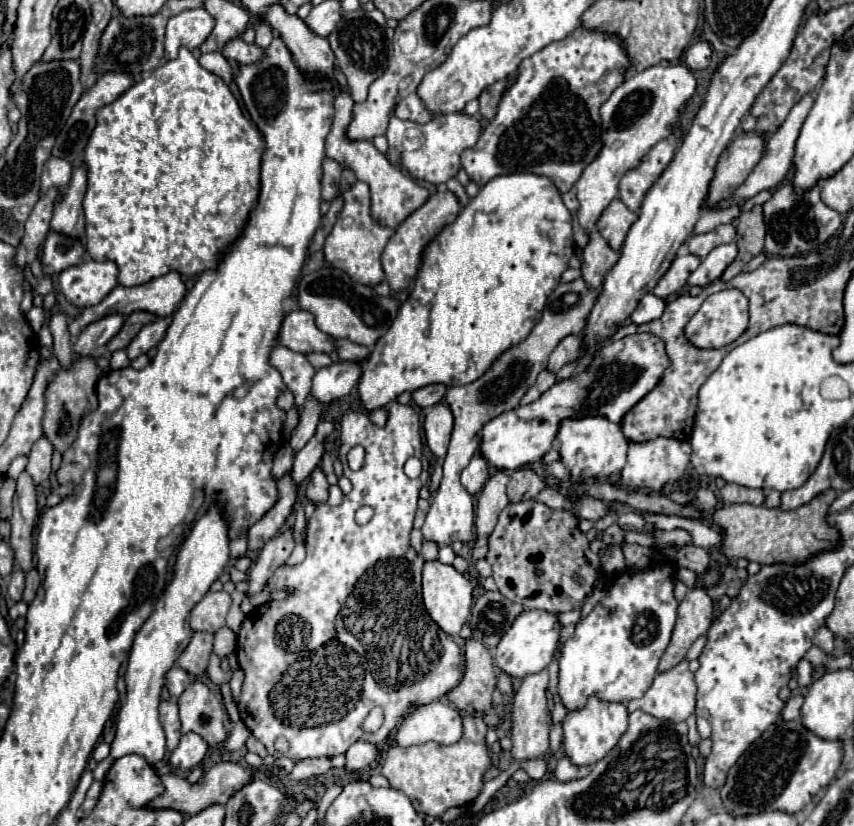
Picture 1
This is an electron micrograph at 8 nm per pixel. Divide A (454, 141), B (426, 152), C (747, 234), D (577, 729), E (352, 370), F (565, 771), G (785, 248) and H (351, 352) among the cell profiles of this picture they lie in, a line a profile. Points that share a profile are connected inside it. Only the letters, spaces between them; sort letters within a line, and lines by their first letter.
A B
C
D
E
F
G
H

